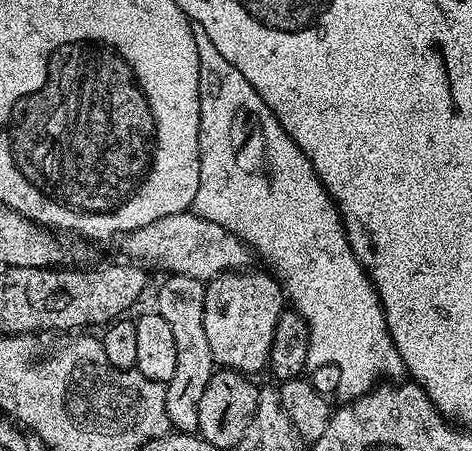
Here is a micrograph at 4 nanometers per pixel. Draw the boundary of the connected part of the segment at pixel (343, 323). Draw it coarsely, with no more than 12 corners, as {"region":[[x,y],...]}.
{"region":[[194,26],[193,213],[271,266],[342,400],[401,379],[338,205]]}

